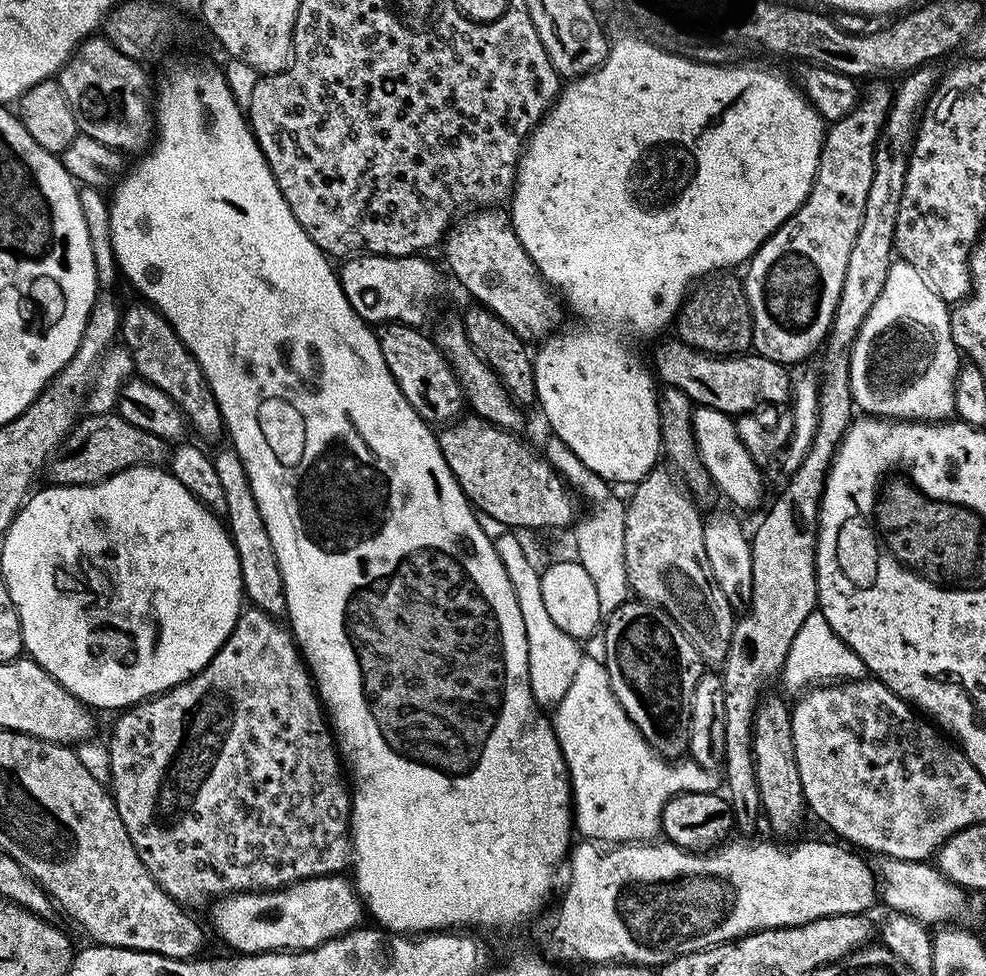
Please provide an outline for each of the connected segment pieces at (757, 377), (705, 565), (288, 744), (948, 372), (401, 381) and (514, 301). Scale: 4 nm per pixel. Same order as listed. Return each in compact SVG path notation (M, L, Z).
M671 338L662 343L654 354L652 368L657 379L667 386L676 387L699 407L718 410L731 416L745 415L756 410L757 404L784 404L792 392L792 380L788 377L789 369L770 358L762 358L753 352L737 354L730 357L711 356L708 353L694 350L689 344L678 338Z
M668 466L650 469L631 492L632 501L627 501L624 510L624 557L631 591L647 604L666 610L694 642L705 665L723 665L732 641L734 610L710 574L704 520L696 509L697 501Z
M245 607L234 630L230 630L226 642L201 672L166 692L123 709L117 715L120 717L112 728L112 737L106 740L112 775L110 791L122 818L122 826L126 826L126 834L130 834L134 850L138 850L138 858L142 858L142 866L146 866L156 885L181 906L204 903L207 905L219 897L231 896L234 892L270 892L296 884L299 880L335 876L343 873L352 859L350 784L308 666L304 663L300 649L296 647L291 631L280 623L277 617L262 610Z
M897 259L886 274L886 286L878 294L878 302L866 314L866 322L858 330L858 338L850 354L850 394L853 405L861 413L886 420L909 422L944 422L954 413L954 382L962 363L950 330L950 308L926 282L914 266Z
M393 324L390 332L396 336L385 335L382 340L386 366L394 382L398 382L398 390L402 390L406 402L414 406L429 426L444 426L455 421L466 408L464 391L435 339L416 326Z
M484 206L468 214L473 216L465 215L459 222L453 223L442 241L444 256L448 259L448 268L452 271L453 278L473 296L471 299L475 303L489 308L495 316L502 318L502 322L506 322L506 326L510 326L510 330L514 330L514 334L518 334L520 340L540 342L561 327L560 319L566 316L566 312L561 301L554 295L553 289L540 275L530 254L526 254L510 222L509 213L500 211L504 210L496 206Z

